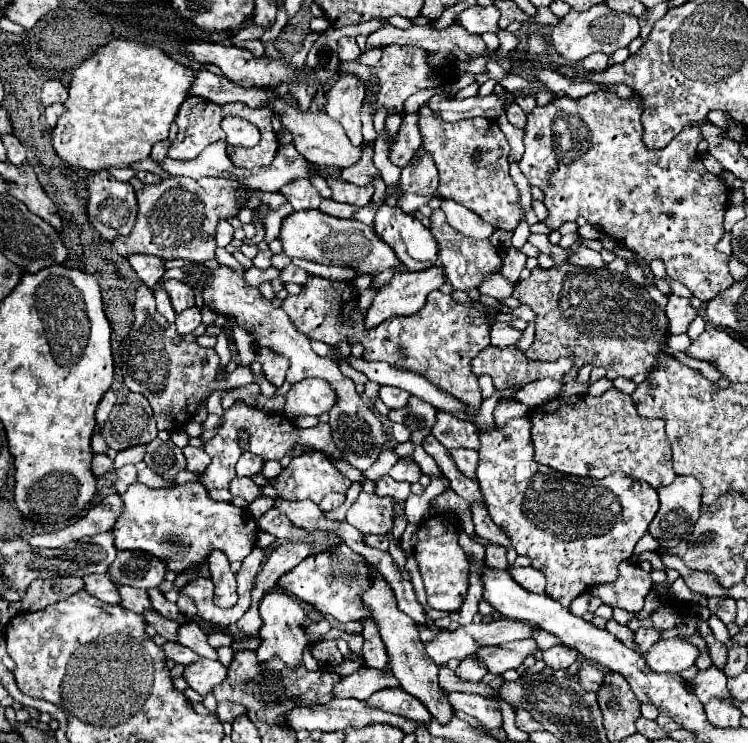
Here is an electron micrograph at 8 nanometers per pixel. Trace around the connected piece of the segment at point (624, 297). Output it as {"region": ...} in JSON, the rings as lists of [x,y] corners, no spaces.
{"region":[[[568,263],[554,265],[550,269],[536,267],[526,281],[516,283],[512,293],[520,303],[526,303],[536,313],[536,341],[526,353],[530,361],[558,361],[560,357],[574,357],[572,369],[564,375],[562,381],[576,379],[580,367],[590,363],[594,367],[612,367],[620,377],[632,379],[636,373],[648,373],[658,369],[658,355],[668,353],[664,339],[668,335],[668,317],[656,305],[656,301],[626,275],[614,273],[608,267],[602,269],[584,269]]]}

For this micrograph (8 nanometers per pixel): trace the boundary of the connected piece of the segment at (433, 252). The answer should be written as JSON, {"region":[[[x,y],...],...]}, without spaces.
{"region":[[[384,203],[380,207],[380,211],[376,213],[374,229],[394,249],[396,257],[408,271],[424,271],[438,263],[438,243],[436,243],[434,235],[430,233],[430,229],[424,227],[414,215],[404,213],[400,207],[392,207],[392,205]]]}

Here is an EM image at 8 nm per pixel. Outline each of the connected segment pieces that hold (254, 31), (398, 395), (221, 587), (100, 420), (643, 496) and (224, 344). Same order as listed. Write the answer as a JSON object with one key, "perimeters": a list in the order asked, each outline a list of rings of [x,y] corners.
{"perimeters":[[[[246,25],[244,29],[240,29],[230,41],[236,45],[240,41],[246,41],[246,39],[260,39],[268,29],[262,29],[262,27],[256,27],[256,25]]],[[[380,387],[378,395],[386,403],[386,407],[390,407],[390,409],[404,407],[408,403],[408,397],[410,397],[410,393],[404,393],[402,389],[396,389],[396,387]]],[[[216,551],[216,553],[210,553],[208,565],[212,573],[212,583],[216,587],[214,603],[218,607],[232,607],[236,603],[236,577],[230,571],[228,559],[224,557],[224,553]]],[[[108,389],[108,391],[104,393],[104,397],[102,397],[98,409],[96,409],[96,423],[98,423],[98,425],[104,425],[104,421],[108,419],[108,415],[110,415],[114,403],[116,403],[116,395],[114,395],[112,389]]],[[[520,417],[506,421],[504,427],[492,427],[488,433],[478,429],[478,481],[492,521],[508,533],[514,549],[520,555],[530,557],[532,567],[546,575],[544,593],[562,605],[570,605],[572,599],[592,585],[616,581],[618,565],[634,553],[636,543],[644,537],[660,507],[658,493],[648,483],[630,479],[624,473],[610,473],[604,479],[572,477],[536,463],[532,457],[530,427],[530,419]]],[[[222,333],[222,335],[218,335],[216,337],[218,339],[218,343],[214,345],[214,349],[216,349],[216,353],[218,353],[218,357],[220,357],[220,367],[218,367],[218,371],[228,363],[228,357],[230,357],[230,347],[228,347],[228,339],[226,339],[226,335]]]]}

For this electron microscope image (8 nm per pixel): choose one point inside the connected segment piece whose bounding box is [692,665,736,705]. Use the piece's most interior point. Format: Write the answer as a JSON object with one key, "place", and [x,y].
{"place":[711,683]}

